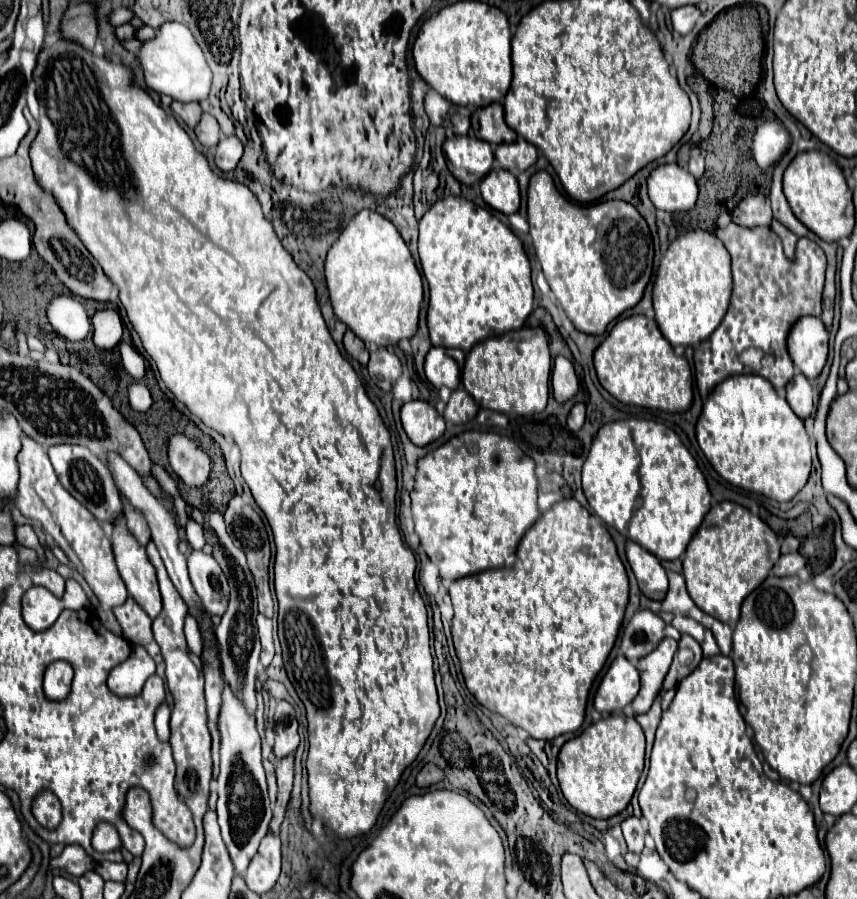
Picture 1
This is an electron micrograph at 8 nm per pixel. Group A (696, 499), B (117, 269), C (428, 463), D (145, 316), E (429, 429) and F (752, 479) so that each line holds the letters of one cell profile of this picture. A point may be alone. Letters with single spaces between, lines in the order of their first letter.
A
B D
C
E
F

